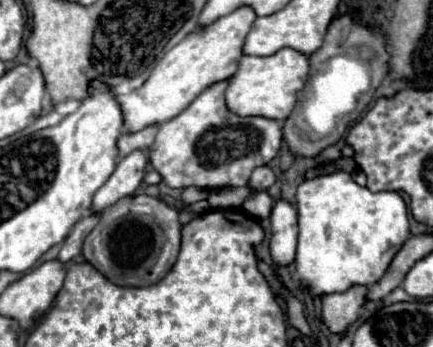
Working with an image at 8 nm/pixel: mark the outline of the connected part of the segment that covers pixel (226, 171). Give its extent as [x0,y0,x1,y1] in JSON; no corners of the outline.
[147,81,281,191]

